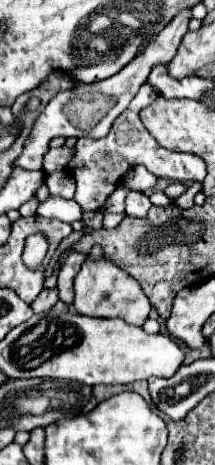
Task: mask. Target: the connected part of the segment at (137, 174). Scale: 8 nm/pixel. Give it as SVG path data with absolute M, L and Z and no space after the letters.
M134 166L126 172L126 176L122 178L122 182L126 186L130 186L132 190L138 190L138 192L146 192L150 190L152 186L156 186L158 178L156 176L144 176L144 166Z

